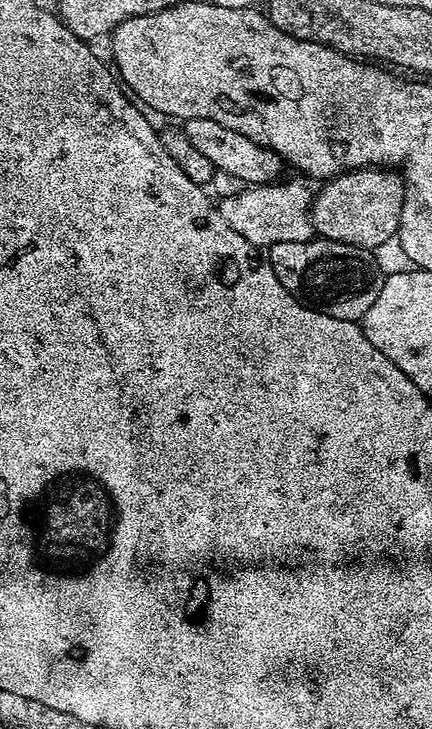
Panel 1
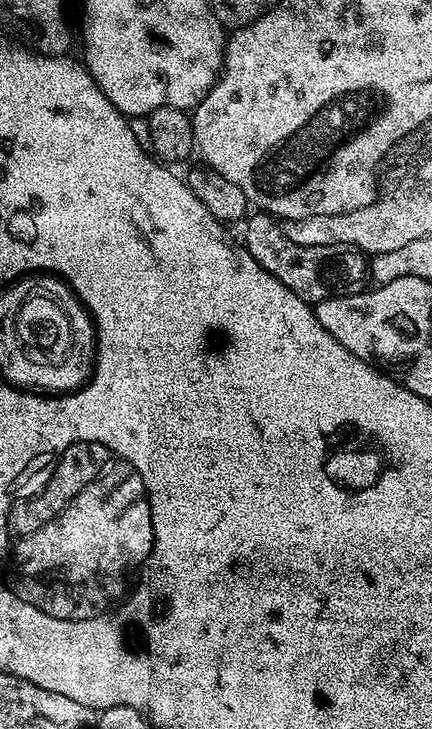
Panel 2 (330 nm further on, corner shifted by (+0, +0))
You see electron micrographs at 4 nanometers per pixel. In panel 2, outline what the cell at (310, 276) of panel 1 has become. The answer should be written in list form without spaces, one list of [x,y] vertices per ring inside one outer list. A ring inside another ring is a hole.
[[[252,214],[247,217],[248,229],[244,232],[243,247],[271,276],[278,278],[282,286],[294,290],[298,298],[315,306],[335,296],[356,296],[369,287],[370,260],[359,248],[349,248],[347,244],[338,246],[298,246],[298,242],[290,242],[282,234],[277,221],[267,214]]]

